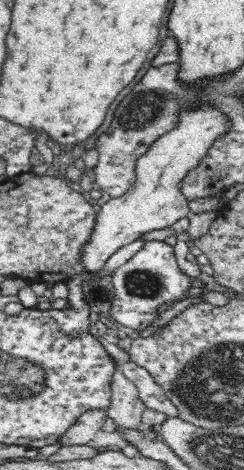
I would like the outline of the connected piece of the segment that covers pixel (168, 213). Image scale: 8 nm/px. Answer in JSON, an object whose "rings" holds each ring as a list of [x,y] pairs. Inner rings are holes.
{"rings":[[[205,107],[181,111],[177,126],[156,140],[149,147],[149,152],[137,160],[133,186],[123,196],[110,198],[96,213],[91,236],[79,250],[81,267],[85,267],[85,271],[96,272],[103,268],[112,254],[135,242],[143,232],[169,228],[189,216],[189,201],[179,191],[179,182],[185,178],[187,171],[201,163],[213,140],[227,132],[227,128],[227,117],[217,109]]]}

